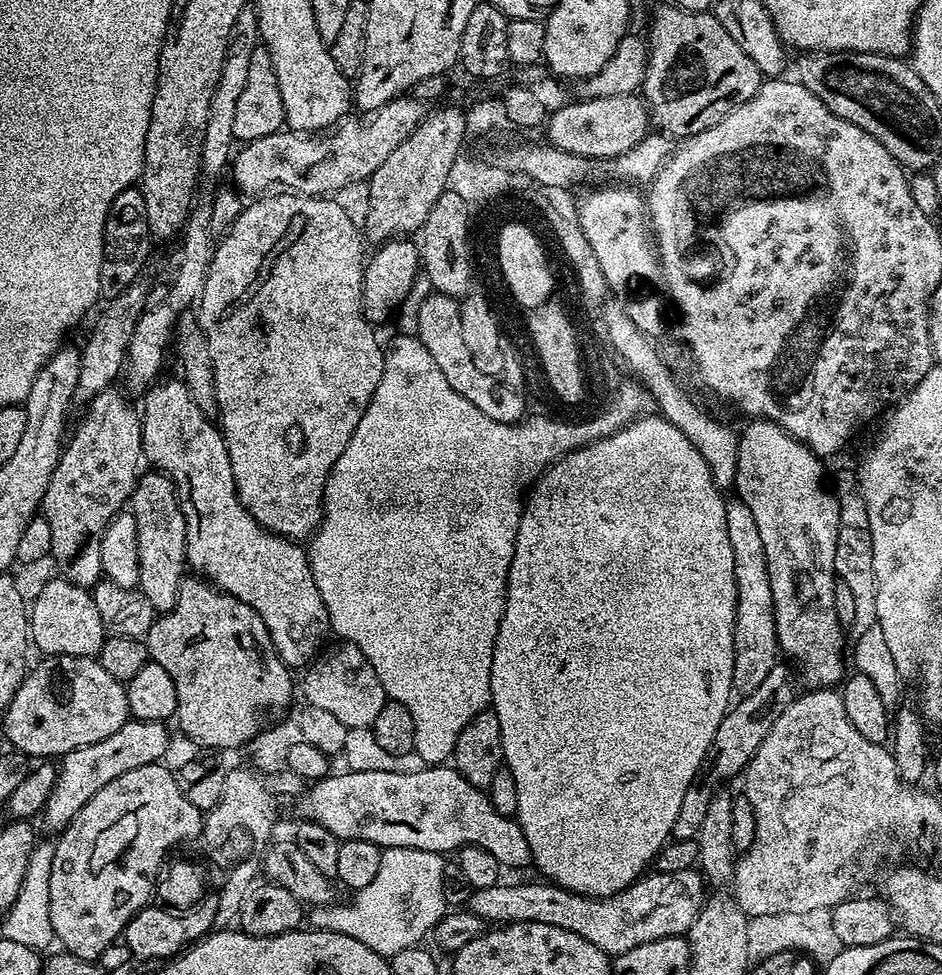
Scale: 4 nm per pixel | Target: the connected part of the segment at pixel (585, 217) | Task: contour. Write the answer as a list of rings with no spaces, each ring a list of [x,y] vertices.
[[[596,186],[580,200],[574,215],[582,226],[582,234],[590,241],[598,266],[606,274],[606,282],[613,293],[627,288],[640,288],[644,280],[660,280],[660,262],[654,247],[654,237],[648,223],[646,200],[632,186]]]

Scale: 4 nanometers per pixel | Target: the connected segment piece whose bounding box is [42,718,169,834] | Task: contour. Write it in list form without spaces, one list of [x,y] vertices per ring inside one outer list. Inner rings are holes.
[[[130,718],[110,738],[102,738],[102,742],[94,742],[90,746],[82,746],[59,761],[56,774],[56,785],[50,790],[50,798],[44,803],[42,821],[53,834],[59,834],[67,828],[68,823],[114,778],[126,774],[130,770],[138,770],[138,766],[161,763],[168,752],[168,727],[162,720],[137,720]]]

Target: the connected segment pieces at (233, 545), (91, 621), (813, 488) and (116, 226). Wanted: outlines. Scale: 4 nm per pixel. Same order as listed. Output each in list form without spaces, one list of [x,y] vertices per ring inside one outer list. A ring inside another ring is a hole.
[[[161,379],[144,393],[140,446],[143,459],[147,463],[149,460],[152,463],[149,465],[155,471],[164,473],[171,480],[176,499],[184,511],[188,539],[187,567],[220,591],[249,604],[258,618],[266,622],[266,630],[270,630],[270,638],[282,662],[289,669],[303,669],[321,655],[325,647],[324,639],[330,636],[326,602],[322,602],[322,594],[318,594],[318,582],[314,582],[307,551],[303,547],[300,549],[301,545],[297,541],[265,530],[248,513],[246,506],[242,506],[240,495],[236,492],[234,470],[223,431],[207,414],[198,410],[183,379],[175,379]]]
[[[63,578],[48,580],[40,588],[36,601],[30,604],[30,640],[45,657],[53,656],[91,656],[99,657],[100,650],[105,642],[106,633],[102,626],[102,618],[98,614],[98,606],[94,606],[94,598],[89,589],[78,586],[74,582]]]
[[[752,418],[747,421],[744,433],[738,439],[738,470],[734,492],[754,514],[758,534],[762,534],[762,550],[766,554],[770,586],[772,587],[772,613],[776,619],[776,633],[781,653],[794,665],[799,679],[808,683],[809,689],[832,688],[845,679],[844,638],[845,629],[834,614],[835,546],[839,536],[840,516],[836,493],[824,481],[824,464],[801,440],[795,440],[769,420]]]
[[[133,186],[122,190],[106,214],[106,230],[102,246],[102,266],[98,274],[100,294],[105,301],[118,298],[131,284],[141,279],[140,271],[148,264],[148,255],[152,252],[154,237],[150,222],[146,222],[146,202],[139,187]]]

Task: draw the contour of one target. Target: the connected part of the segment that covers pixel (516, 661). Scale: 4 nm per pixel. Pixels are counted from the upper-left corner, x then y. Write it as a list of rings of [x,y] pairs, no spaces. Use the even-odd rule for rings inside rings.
[[[659,414],[642,416],[633,420],[625,428],[620,428],[609,437],[603,437],[584,448],[574,449],[559,461],[552,464],[541,475],[540,479],[532,485],[524,506],[524,513],[518,526],[518,538],[514,546],[514,558],[510,562],[510,574],[508,575],[508,593],[506,594],[506,606],[504,616],[498,626],[498,638],[494,646],[494,654],[490,662],[490,690],[492,691],[491,711],[496,713],[498,726],[502,730],[502,750],[504,751],[504,764],[514,774],[514,782],[518,789],[518,810],[515,821],[519,824],[522,834],[526,834],[526,842],[530,846],[532,864],[541,872],[541,877],[547,878],[559,888],[568,892],[576,892],[579,896],[593,896],[603,898],[614,896],[624,888],[635,884],[641,876],[645,875],[644,868],[653,863],[660,855],[660,849],[669,843],[672,836],[672,827],[678,818],[678,809],[682,806],[682,798],[686,790],[694,782],[694,778],[700,774],[704,761],[708,759],[708,751],[714,742],[714,734],[718,734],[718,726],[722,718],[727,714],[734,700],[732,690],[732,675],[734,674],[734,618],[736,617],[736,579],[734,578],[734,549],[730,546],[730,533],[726,531],[726,510],[728,504],[724,500],[725,493],[712,480],[710,466],[706,466],[706,458],[698,454],[698,450],[674,426]]]

